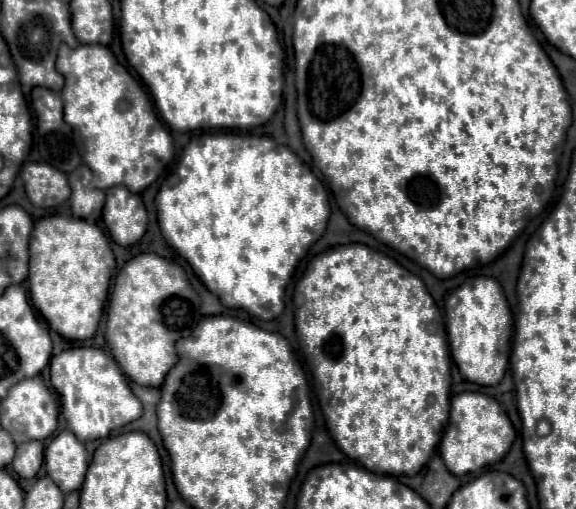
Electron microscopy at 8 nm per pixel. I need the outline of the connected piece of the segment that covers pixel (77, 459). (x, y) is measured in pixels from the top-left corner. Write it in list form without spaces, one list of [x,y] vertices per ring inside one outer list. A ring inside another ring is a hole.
[[[61,431],[51,439],[45,449],[47,475],[57,483],[63,493],[81,489],[87,471],[87,451],[71,431]]]

